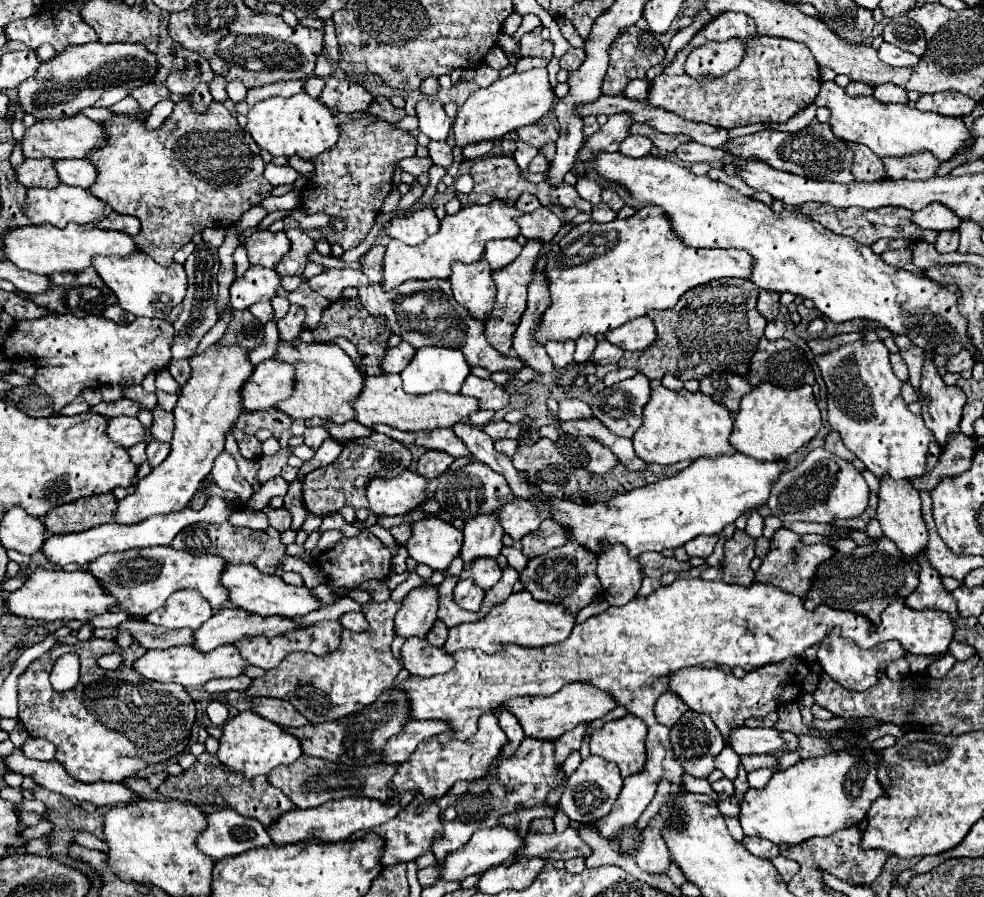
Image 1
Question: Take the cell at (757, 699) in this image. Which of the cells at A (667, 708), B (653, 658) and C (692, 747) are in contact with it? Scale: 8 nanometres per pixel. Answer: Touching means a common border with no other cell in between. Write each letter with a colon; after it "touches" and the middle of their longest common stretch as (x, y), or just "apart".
A: touches (678, 697)
B: touches (774, 662)
C: touches (712, 721)

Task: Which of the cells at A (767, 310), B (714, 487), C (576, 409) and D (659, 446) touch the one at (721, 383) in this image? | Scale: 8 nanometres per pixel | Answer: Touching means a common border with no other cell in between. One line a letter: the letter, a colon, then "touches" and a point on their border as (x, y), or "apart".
A: apart
B: apart
C: apart
D: touches (717, 401)

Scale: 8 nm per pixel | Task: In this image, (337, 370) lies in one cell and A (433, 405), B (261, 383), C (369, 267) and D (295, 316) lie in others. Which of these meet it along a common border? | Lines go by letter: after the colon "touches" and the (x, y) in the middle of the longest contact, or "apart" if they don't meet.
A: touches (357, 397)
B: touches (293, 378)
C: apart
D: touches (289, 341)

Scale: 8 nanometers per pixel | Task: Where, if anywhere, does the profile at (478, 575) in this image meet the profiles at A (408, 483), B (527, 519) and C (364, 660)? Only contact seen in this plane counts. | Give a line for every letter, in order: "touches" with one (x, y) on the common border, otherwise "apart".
A: apart
B: apart
C: apart

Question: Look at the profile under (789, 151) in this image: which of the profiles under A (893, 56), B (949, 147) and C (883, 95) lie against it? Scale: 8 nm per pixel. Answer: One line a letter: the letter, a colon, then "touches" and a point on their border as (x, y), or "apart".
A: apart
B: touches (835, 135)
C: apart

